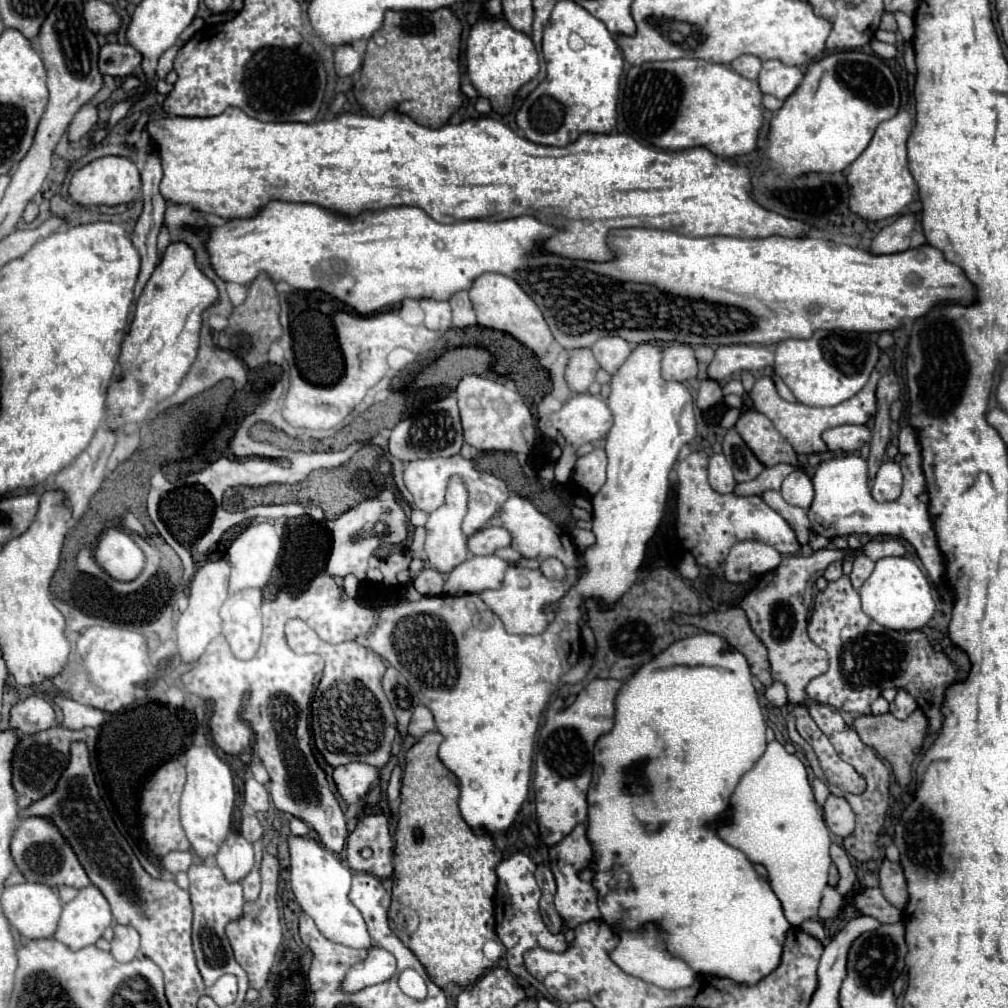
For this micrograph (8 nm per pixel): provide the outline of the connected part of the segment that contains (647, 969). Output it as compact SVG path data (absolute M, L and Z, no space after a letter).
M648 925L642 929L642 933L622 933L620 935L620 943L616 945L616 949L612 949L608 953L608 957L628 975L644 979L646 983L652 983L656 987L662 989L684 989L690 987L696 981L696 973L678 957L670 955L666 949L658 947L658 939L656 939L656 927Z

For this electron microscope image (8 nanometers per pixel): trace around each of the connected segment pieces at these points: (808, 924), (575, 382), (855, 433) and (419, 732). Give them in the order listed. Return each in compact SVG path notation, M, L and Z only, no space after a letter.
M804 921L802 925L800 925L800 929L802 931L806 931L808 935L812 935L812 937L816 937L818 941L824 941L824 929L822 929L822 925L818 923L818 921Z
M576 349L570 355L570 363L566 367L566 383L572 393L586 393L594 375L598 371L598 363L590 349Z
M840 425L828 429L822 437L830 451L858 451L864 443L870 441L872 433L866 425Z
M418 705L412 713L412 719L410 719L410 725L408 725L408 733L416 739L420 739L422 735L434 731L434 717L430 713L428 707L424 705Z

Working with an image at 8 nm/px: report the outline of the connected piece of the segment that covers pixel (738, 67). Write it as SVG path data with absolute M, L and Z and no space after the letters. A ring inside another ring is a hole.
M740 55L738 59L732 61L732 69L746 79L758 79L760 67L762 67L762 61L754 55Z

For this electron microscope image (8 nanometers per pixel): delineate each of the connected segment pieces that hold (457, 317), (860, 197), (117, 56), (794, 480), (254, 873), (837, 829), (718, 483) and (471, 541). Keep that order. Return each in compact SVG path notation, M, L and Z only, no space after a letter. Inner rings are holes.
M458 291L456 295L452 295L450 307L452 307L452 323L456 327L470 327L476 323L476 315L474 315L468 291Z
M898 111L892 119L878 125L870 145L860 153L860 157L850 165L846 175L850 199L848 209L862 219L882 221L902 213L902 209L912 201L916 193L916 181L908 169L906 141L912 133L912 117L906 111Z
M106 43L100 49L98 69L102 75L110 77L128 77L138 65L142 57L132 45L120 45L120 43Z
M794 469L784 481L782 481L782 497L786 503L808 509L812 499L814 499L814 489L812 489L812 481L810 477L800 471Z
M252 869L242 879L242 887L244 887L246 901L256 901L258 899L258 893L260 893L260 873L258 873L258 869Z
M830 795L824 805L824 819L832 833L848 837L854 831L854 811L844 797Z
M712 455L710 465L708 465L708 481L716 493L732 493L736 481L732 475L732 467L724 459L724 455Z
M484 527L468 537L468 549L472 555L492 555L500 547L510 545L510 535L502 527Z

